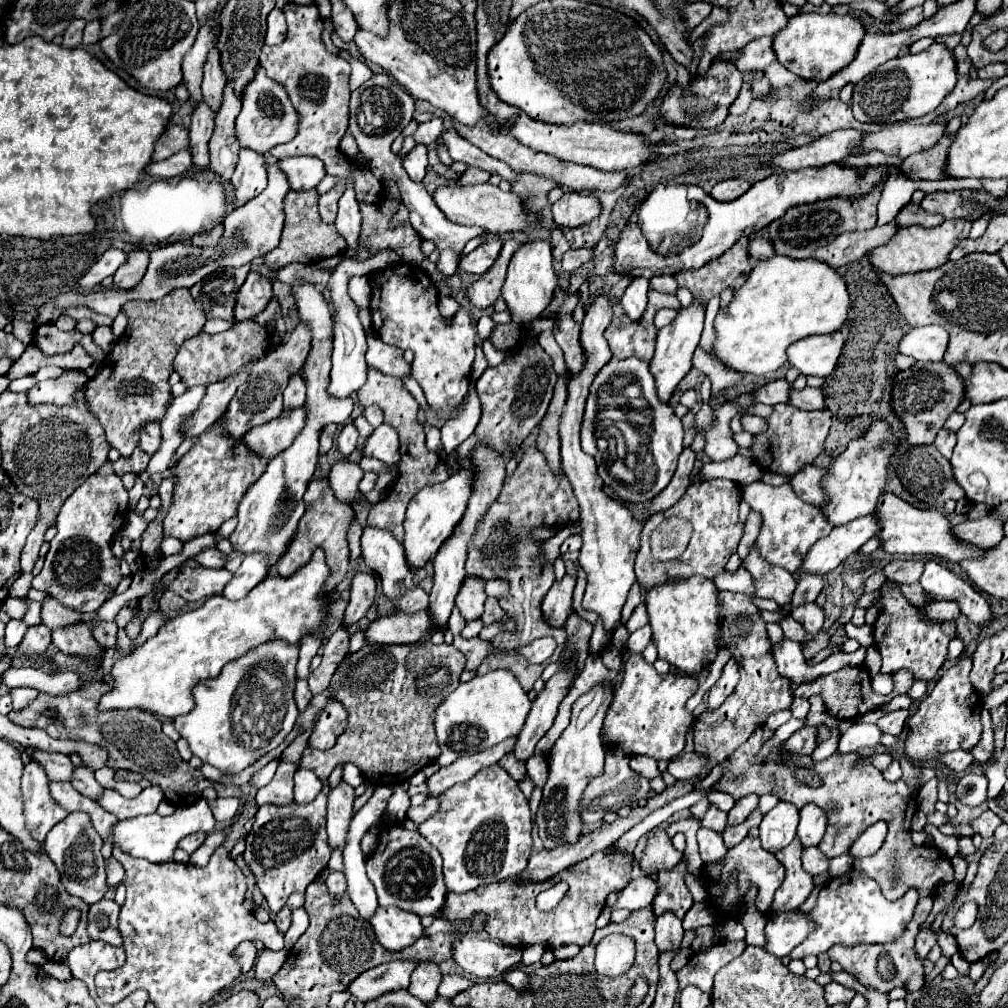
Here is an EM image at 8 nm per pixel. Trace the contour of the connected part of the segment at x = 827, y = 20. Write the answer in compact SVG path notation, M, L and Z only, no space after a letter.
M797 13L789 19L789 23L775 33L773 51L777 61L789 69L791 73L809 79L809 81L825 81L837 69L849 65L857 53L857 45L865 37L863 25L851 15L819 15L819 13Z

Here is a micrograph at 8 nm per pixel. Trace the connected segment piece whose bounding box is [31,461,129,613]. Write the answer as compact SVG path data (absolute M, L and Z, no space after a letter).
M107 461L93 477L67 497L57 515L57 535L45 557L45 565L31 587L49 593L63 605L81 613L97 611L121 581L117 559L111 551L111 539L123 527L127 517L129 493L121 485L121 477L113 473Z

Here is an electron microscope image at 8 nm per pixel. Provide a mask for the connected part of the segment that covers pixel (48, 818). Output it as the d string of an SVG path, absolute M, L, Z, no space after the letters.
M31 761L23 769L21 777L21 799L23 799L23 813L25 825L31 837L39 843L45 841L47 833L63 821L69 811L65 811L49 793L49 779L45 777L43 769Z

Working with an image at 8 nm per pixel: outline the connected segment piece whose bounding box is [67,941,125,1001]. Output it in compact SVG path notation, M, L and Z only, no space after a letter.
M89 941L73 949L67 957L67 965L75 979L81 979L95 1001L99 1001L93 985L93 977L105 969L117 969L125 963L125 949L113 947L105 941Z

